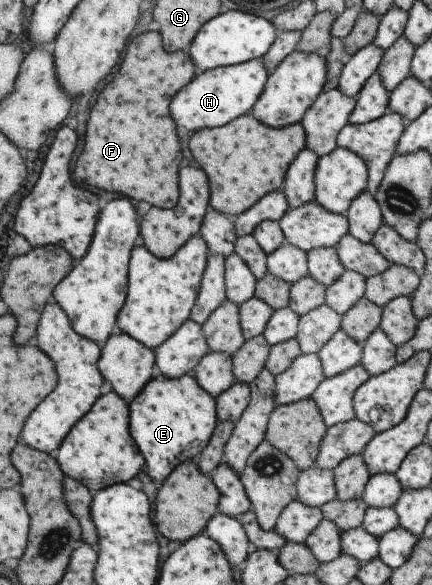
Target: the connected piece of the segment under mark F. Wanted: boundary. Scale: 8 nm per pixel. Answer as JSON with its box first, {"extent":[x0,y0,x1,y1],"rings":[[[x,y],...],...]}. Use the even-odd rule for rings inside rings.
{"extent":[71,31,195,209],"rings":[[[149,31],[131,38],[125,47],[123,61],[115,73],[115,77],[103,87],[101,95],[97,97],[89,119],[85,127],[85,139],[83,149],[75,161],[71,179],[79,185],[93,185],[99,189],[107,189],[113,193],[121,193],[131,199],[131,187],[133,187],[133,199],[147,201],[149,205],[171,209],[177,201],[177,165],[181,161],[181,147],[175,133],[175,123],[169,117],[169,103],[185,83],[189,83],[195,75],[195,66],[186,51],[163,51],[160,33]]]}

